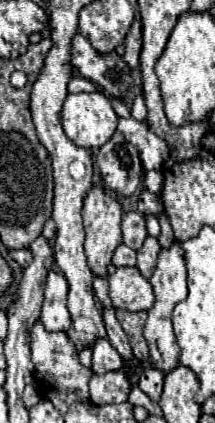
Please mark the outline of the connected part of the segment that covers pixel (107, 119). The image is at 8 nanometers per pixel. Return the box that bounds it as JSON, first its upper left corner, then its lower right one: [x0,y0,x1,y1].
[61,92,117,148]

